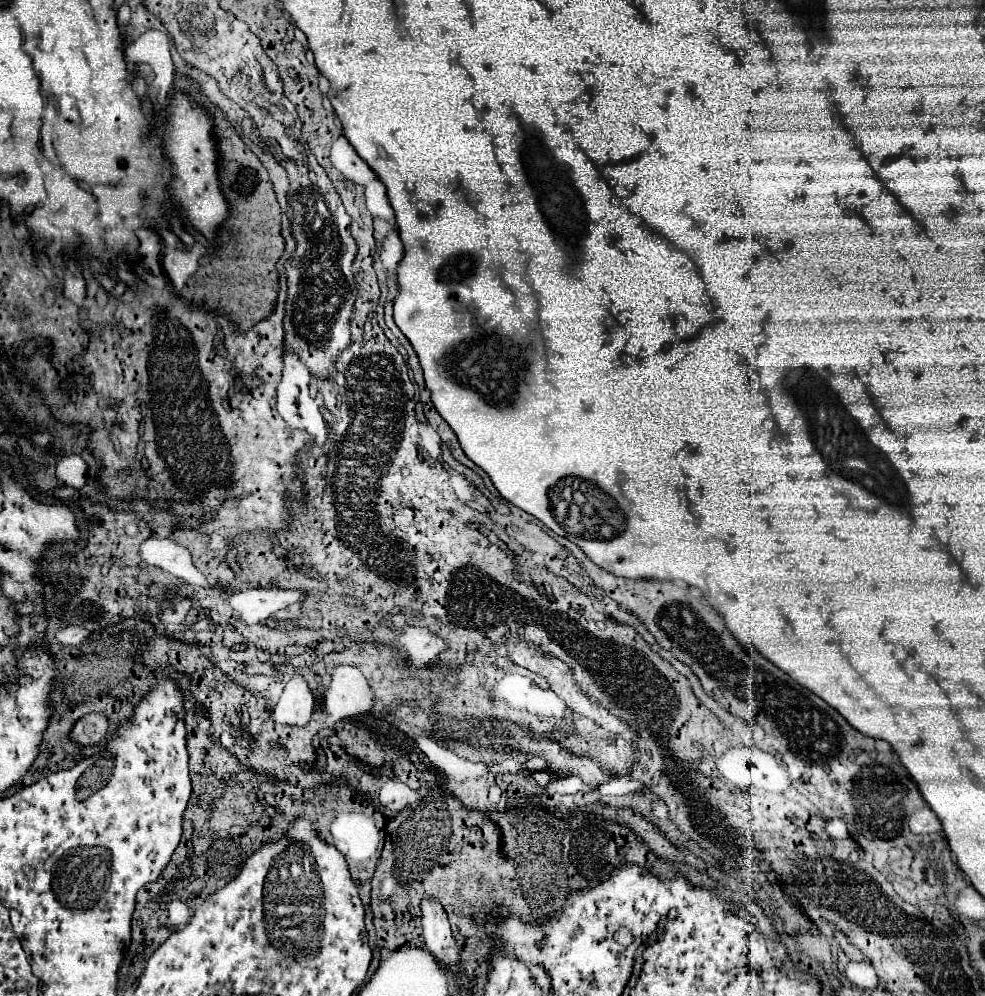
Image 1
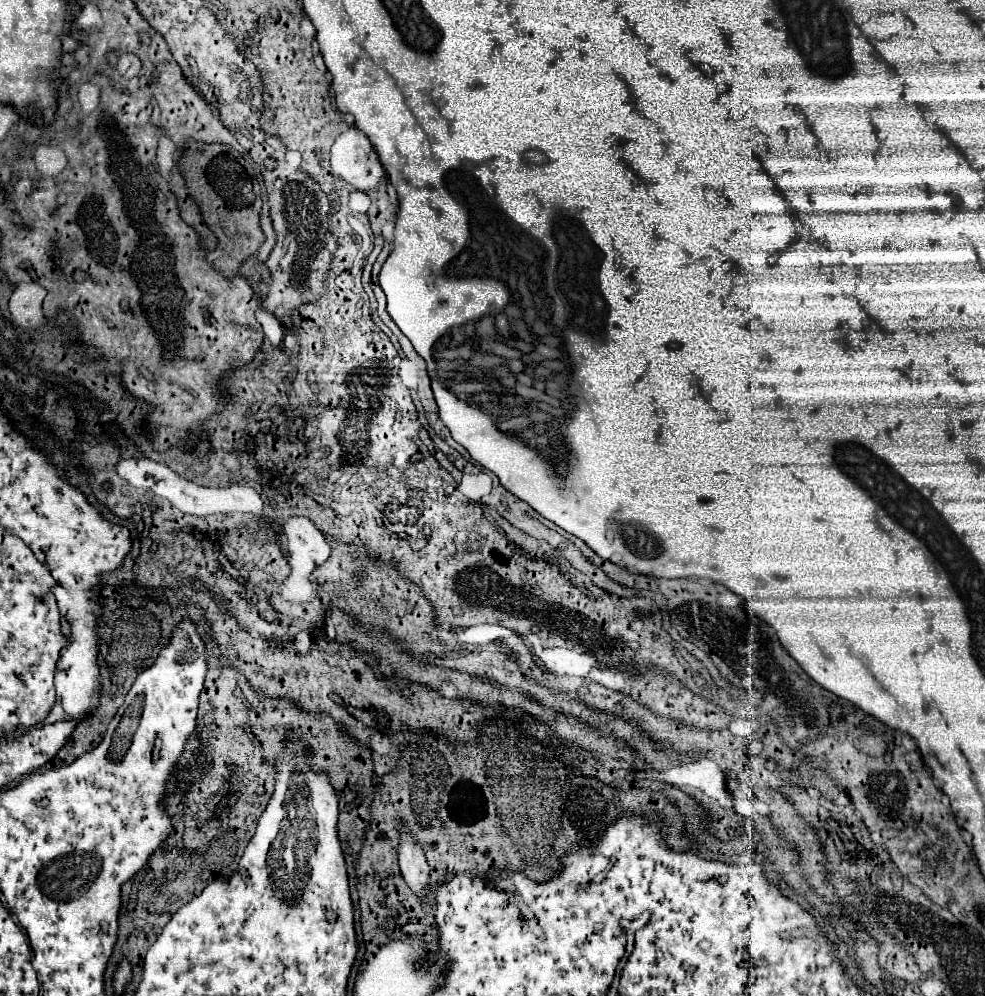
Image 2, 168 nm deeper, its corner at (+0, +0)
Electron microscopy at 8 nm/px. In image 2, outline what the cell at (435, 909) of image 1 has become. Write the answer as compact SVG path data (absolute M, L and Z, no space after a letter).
M401 835L401 847L399 847L399 867L403 873L405 883L411 887L411 891L417 897L423 897L431 889L431 879L429 879L429 865L425 861L425 855L419 845L413 843L409 835Z

